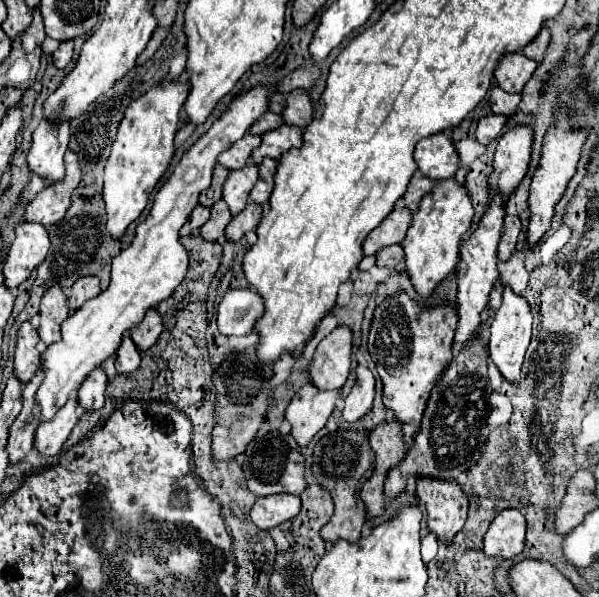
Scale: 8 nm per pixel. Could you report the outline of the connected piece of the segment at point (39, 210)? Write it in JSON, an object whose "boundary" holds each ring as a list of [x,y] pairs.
{"boundary":[[[66,151],[66,179],[60,183],[54,183],[46,187],[42,193],[38,193],[28,205],[26,205],[26,221],[42,223],[42,225],[54,225],[64,219],[68,207],[70,207],[70,195],[78,187],[82,175],[78,157],[72,151]]]}

